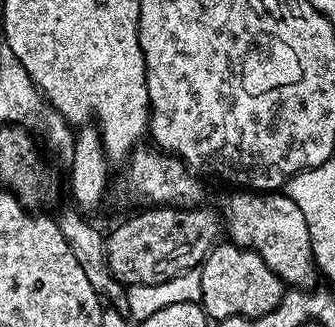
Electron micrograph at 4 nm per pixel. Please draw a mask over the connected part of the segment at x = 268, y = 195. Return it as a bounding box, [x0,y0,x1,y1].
[219,191,318,287]

